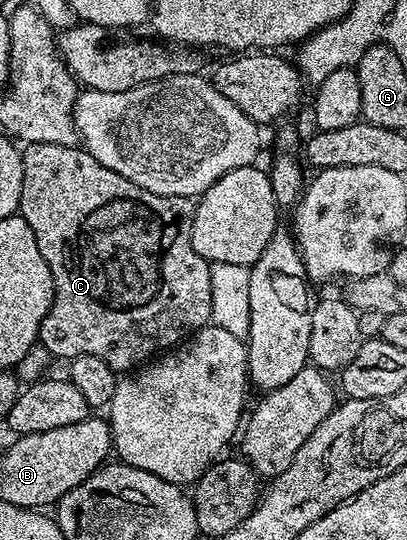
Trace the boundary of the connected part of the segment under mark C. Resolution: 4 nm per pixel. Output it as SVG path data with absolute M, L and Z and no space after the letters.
M30 144L24 149L21 161L23 162L23 190L19 215L25 219L27 226L31 226L31 234L35 234L35 242L39 242L39 254L43 254L43 262L47 262L53 279L53 301L41 323L39 337L40 347L44 348L50 357L58 356L62 362L71 361L76 356L103 358L103 362L111 365L114 372L125 374L182 343L197 329L206 327L212 321L211 264L193 248L195 208L186 197L151 194L135 186L135 182L123 178L123 174L115 174L115 170L107 170L107 166L99 163L81 146Z

